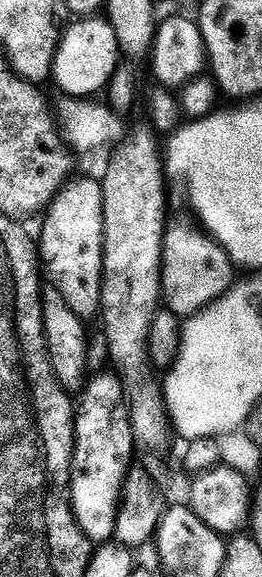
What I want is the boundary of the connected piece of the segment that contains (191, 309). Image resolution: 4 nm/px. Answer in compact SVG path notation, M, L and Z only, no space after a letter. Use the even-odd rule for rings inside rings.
M186 229L176 246L169 246L162 261L160 284L163 304L181 319L202 313L234 285L234 262L228 252L207 232Z

